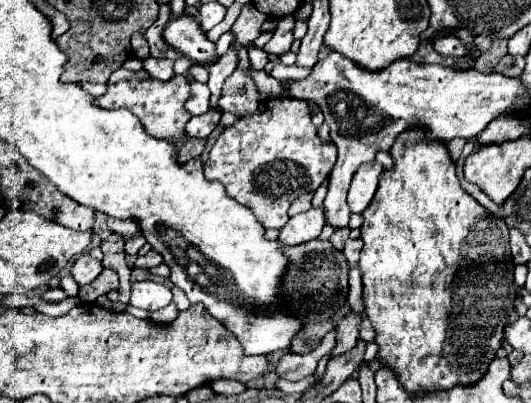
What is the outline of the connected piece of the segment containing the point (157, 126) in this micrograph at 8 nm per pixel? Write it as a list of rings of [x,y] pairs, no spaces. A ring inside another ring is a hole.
[[[174,76],[168,82],[162,80],[128,80],[128,82],[116,82],[116,84],[106,84],[106,94],[100,98],[94,98],[94,104],[104,108],[104,110],[116,110],[116,108],[126,108],[130,110],[146,128],[146,132],[154,138],[164,138],[170,140],[170,144],[178,152],[180,162],[188,162],[192,158],[200,158],[200,154],[206,148],[206,140],[196,140],[190,138],[184,132],[184,126],[192,116],[184,112],[184,100],[188,100],[190,92],[190,82],[184,76]]]

